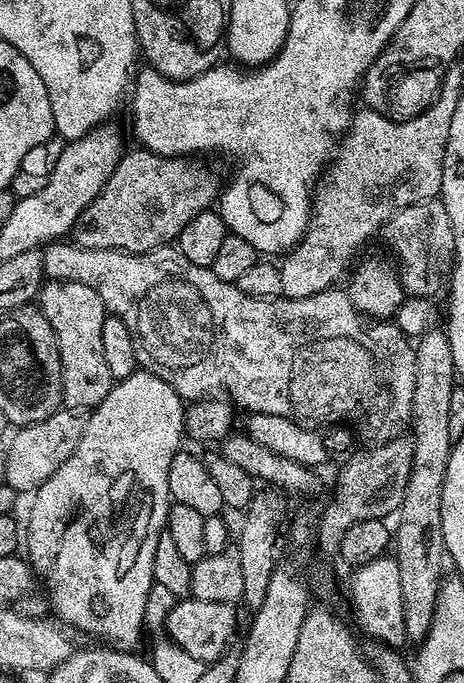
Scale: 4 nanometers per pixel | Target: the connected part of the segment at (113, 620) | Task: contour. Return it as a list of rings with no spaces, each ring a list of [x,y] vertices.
[[[137,370],[124,380],[117,380],[113,383],[110,394],[102,398],[102,402],[97,408],[91,409],[87,413],[82,430],[82,439],[78,446],[74,446],[74,454],[42,482],[40,488],[35,489],[31,497],[32,509],[28,512],[28,532],[26,528],[26,544],[28,540],[27,559],[30,561],[37,577],[48,587],[48,600],[52,603],[55,619],[63,622],[69,629],[77,633],[85,632],[88,636],[97,636],[97,641],[107,642],[121,650],[132,650],[140,640],[140,631],[146,627],[144,611],[148,605],[148,595],[154,583],[152,579],[152,567],[154,566],[154,550],[158,544],[161,532],[165,531],[168,522],[168,509],[170,507],[170,497],[168,487],[170,486],[170,462],[176,457],[176,453],[181,451],[180,439],[185,439],[184,414],[186,411],[185,401],[177,392],[162,378],[152,376],[150,373]]]

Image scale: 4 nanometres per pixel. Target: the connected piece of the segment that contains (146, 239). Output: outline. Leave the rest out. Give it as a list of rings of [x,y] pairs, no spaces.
[[[137,147],[136,152],[125,151],[118,166],[114,166],[114,174],[106,182],[106,186],[82,210],[76,219],[70,236],[83,248],[101,248],[102,250],[118,250],[119,252],[153,252],[156,248],[171,245],[180,235],[180,231],[198,214],[209,211],[217,203],[222,184],[208,168],[195,164],[195,159],[182,156],[159,156],[147,148]]]

